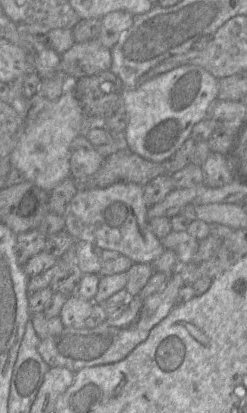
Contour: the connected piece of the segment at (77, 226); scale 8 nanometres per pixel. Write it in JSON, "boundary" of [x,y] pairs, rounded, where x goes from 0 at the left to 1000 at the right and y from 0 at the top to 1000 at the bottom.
{"boundary":[[[466,443],[381,458],[320,450],[259,523],[263,559],[308,584],[360,586],[413,605],[470,608],[530,627],[538,637],[611,637],[668,600],[607,557],[595,508],[571,448]]]}

